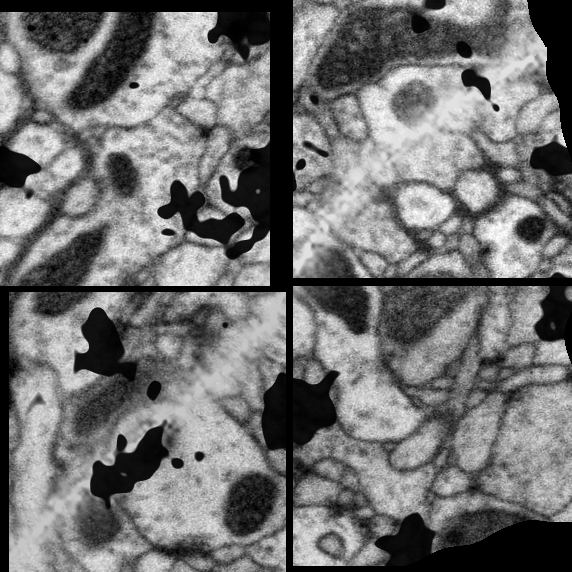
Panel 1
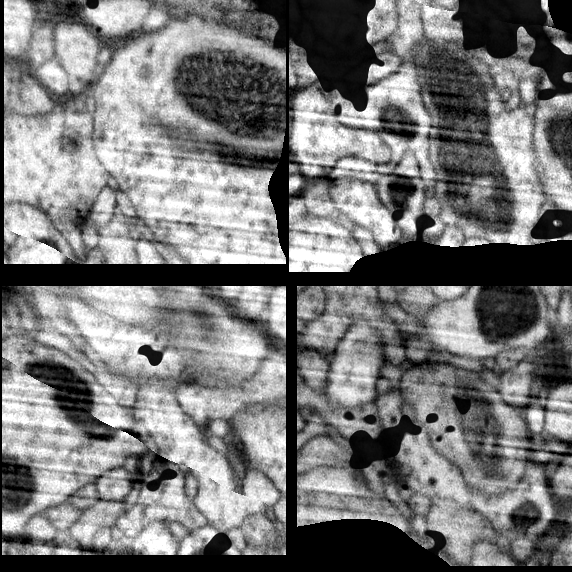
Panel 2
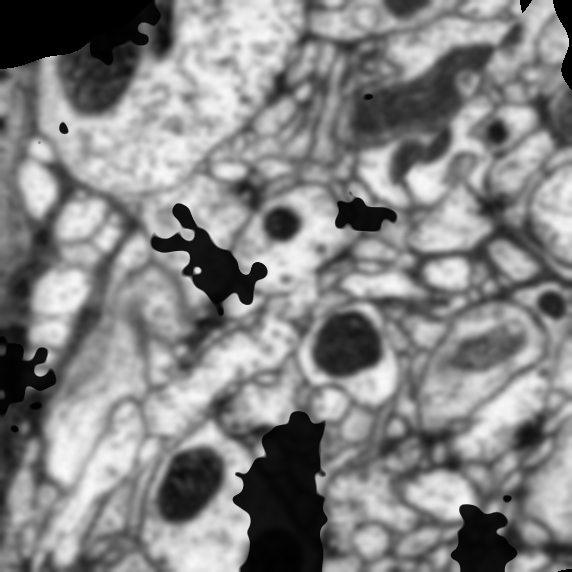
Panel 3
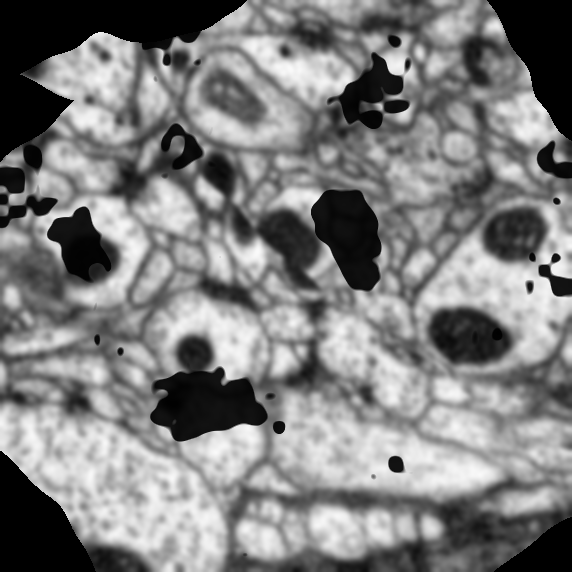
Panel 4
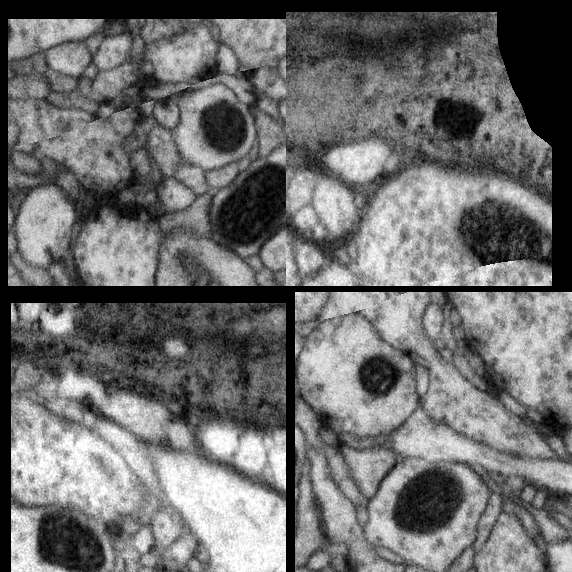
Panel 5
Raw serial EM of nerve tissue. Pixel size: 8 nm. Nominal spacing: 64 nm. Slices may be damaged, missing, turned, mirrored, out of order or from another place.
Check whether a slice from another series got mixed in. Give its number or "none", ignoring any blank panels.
none

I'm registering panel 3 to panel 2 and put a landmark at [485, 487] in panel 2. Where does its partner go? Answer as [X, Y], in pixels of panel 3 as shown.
[528, 340]

